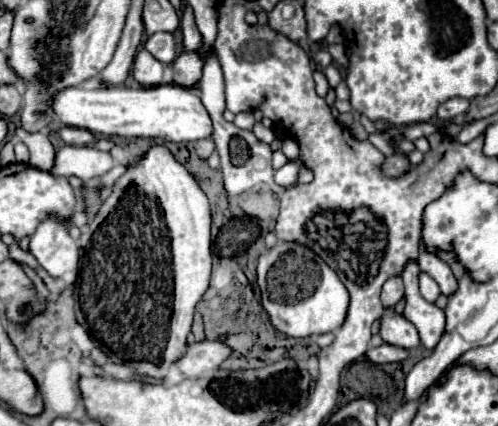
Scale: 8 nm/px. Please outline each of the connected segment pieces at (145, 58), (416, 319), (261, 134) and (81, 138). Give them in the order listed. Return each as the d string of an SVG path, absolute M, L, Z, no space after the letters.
M139 50L133 62L133 78L145 88L159 86L163 78L163 64L155 60L147 50Z
M409 260L403 266L403 274L401 274L401 278L405 282L405 302L407 302L403 316L409 322L413 322L415 328L419 330L421 344L425 348L433 350L435 344L439 342L439 336L443 334L445 314L441 308L437 308L435 304L421 298L417 276L419 276L417 260Z
M257 110L254 111L254 116L256 119L256 122L253 127L253 133L256 135L256 137L267 144L271 144L272 141L275 139L274 132L271 128L265 127L260 121L263 118L263 114Z
M61 128L59 130L61 138L65 144L71 144L71 146L93 146L97 142L97 136L89 130L83 130L83 128Z

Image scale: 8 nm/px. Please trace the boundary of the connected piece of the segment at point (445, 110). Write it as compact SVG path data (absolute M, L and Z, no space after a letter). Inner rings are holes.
M451 98L451 100L447 100L447 102L443 102L443 104L439 106L437 118L439 118L441 122L449 122L451 118L463 114L463 112L467 110L467 106L469 106L469 100L465 100L465 98Z

